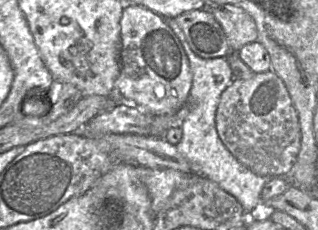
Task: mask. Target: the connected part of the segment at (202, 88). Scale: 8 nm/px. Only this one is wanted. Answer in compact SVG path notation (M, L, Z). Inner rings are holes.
M175 18L165 20L181 42L192 72L192 88L188 99L189 113L182 122L182 138L176 144L176 148L191 163L192 174L206 177L217 183L221 189L236 198L244 211L250 212L260 202L261 190L271 178L257 175L243 165L231 154L218 136L215 125L218 103L222 93L234 79L228 56L211 59L198 56L190 47Z

